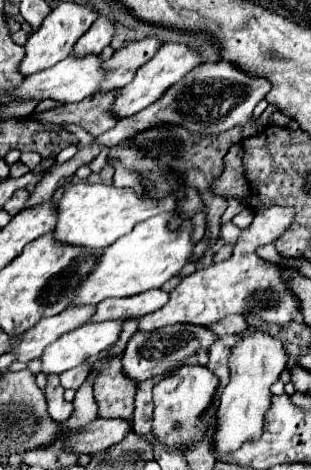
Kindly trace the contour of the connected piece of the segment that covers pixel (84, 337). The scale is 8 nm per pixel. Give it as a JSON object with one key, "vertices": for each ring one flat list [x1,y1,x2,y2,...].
{"vertices":[[121,320,119,322,99,322,99,324,83,324,73,332,63,334,57,342,49,344,41,354,41,372,49,374,63,374,79,366,81,362,107,352,121,334]]}

